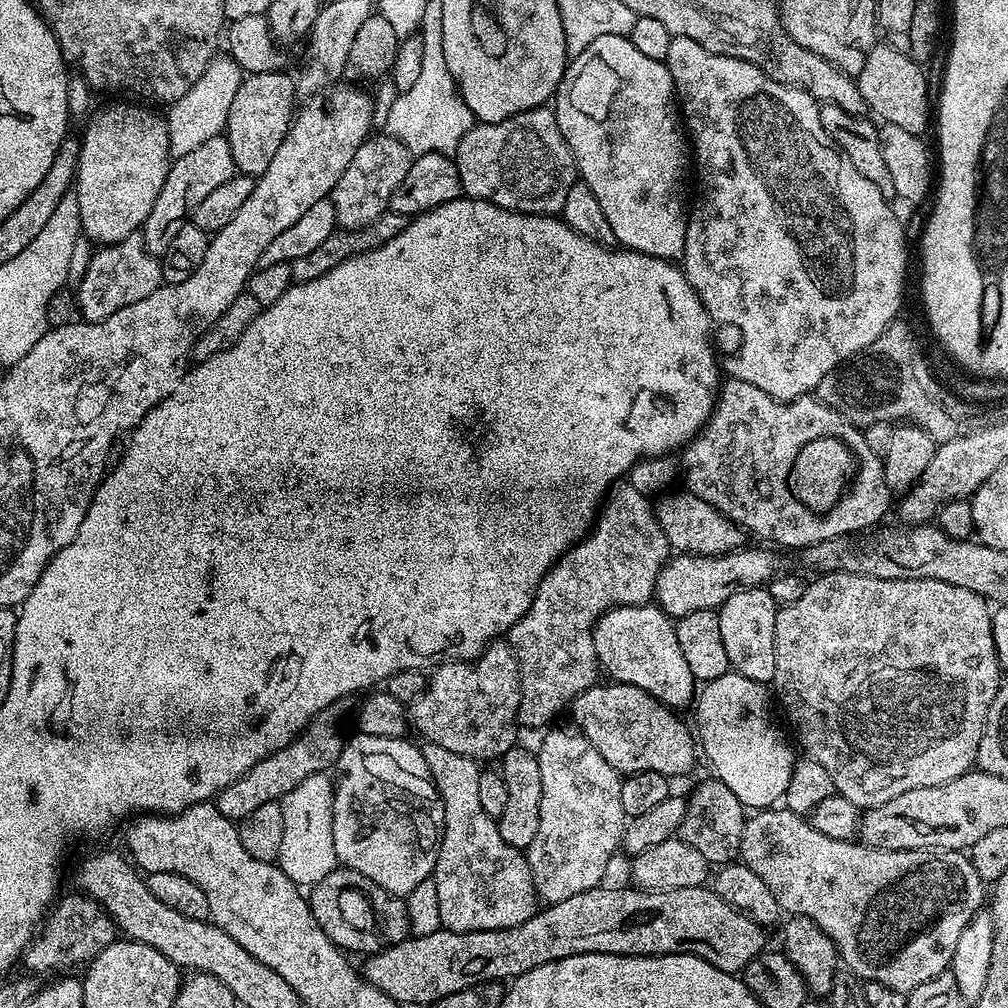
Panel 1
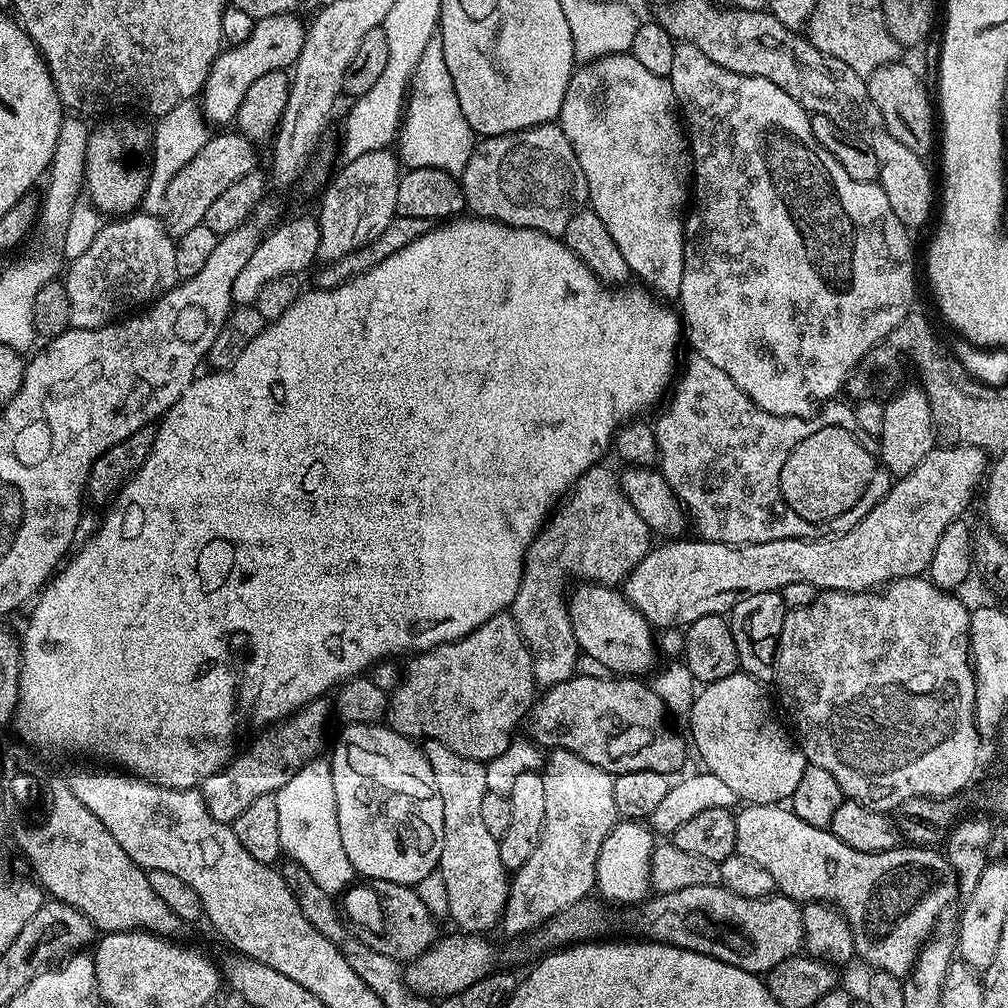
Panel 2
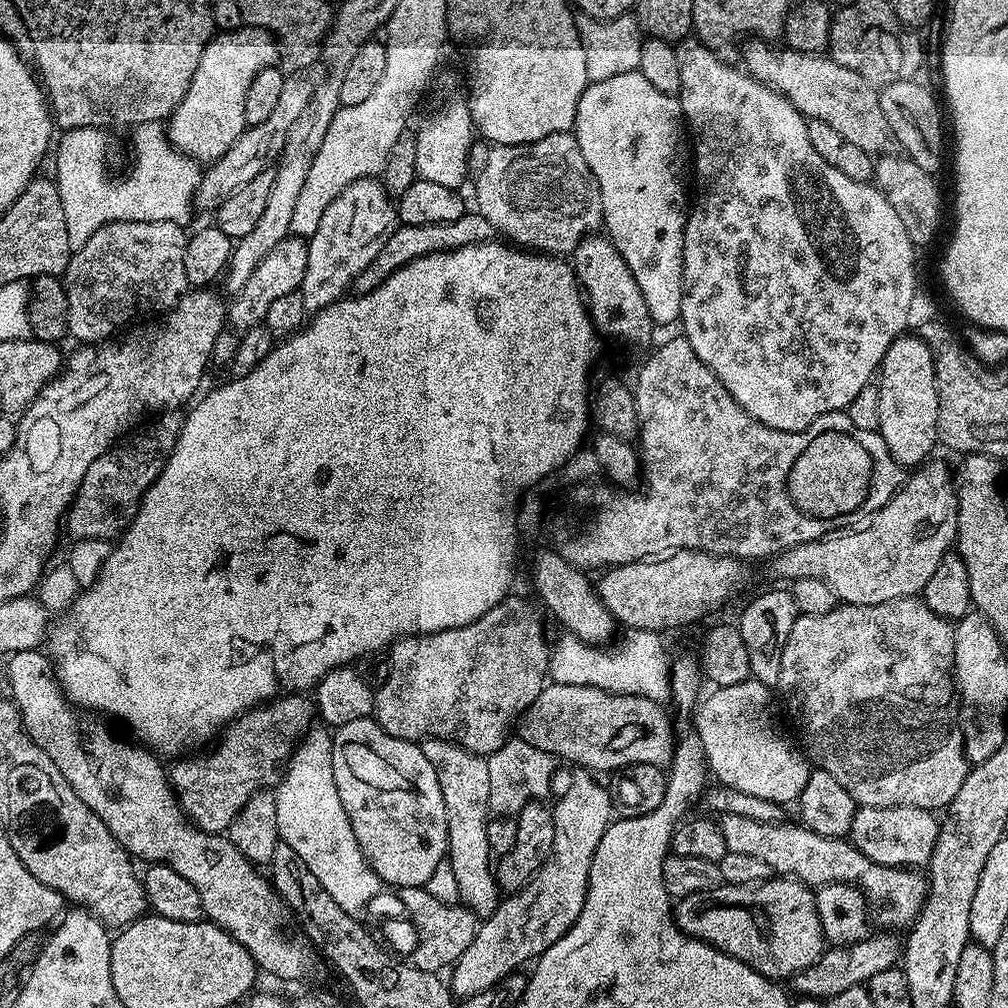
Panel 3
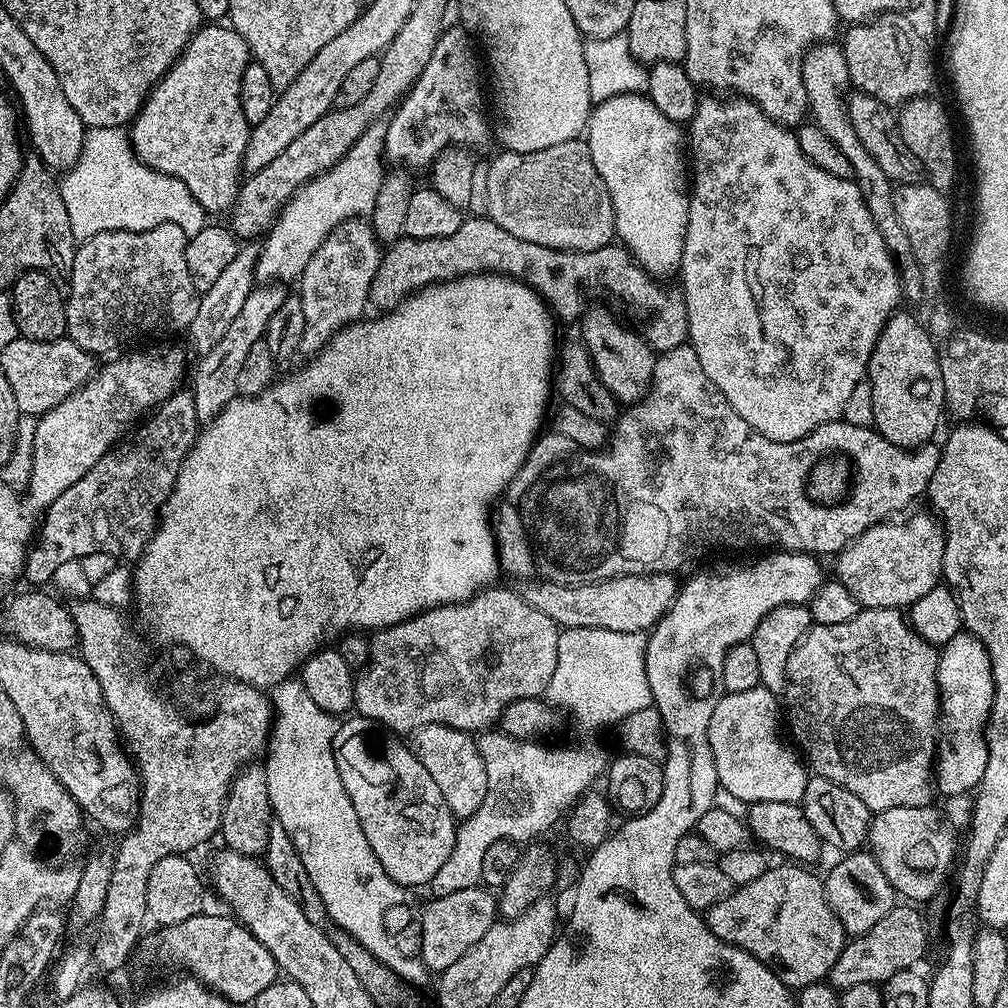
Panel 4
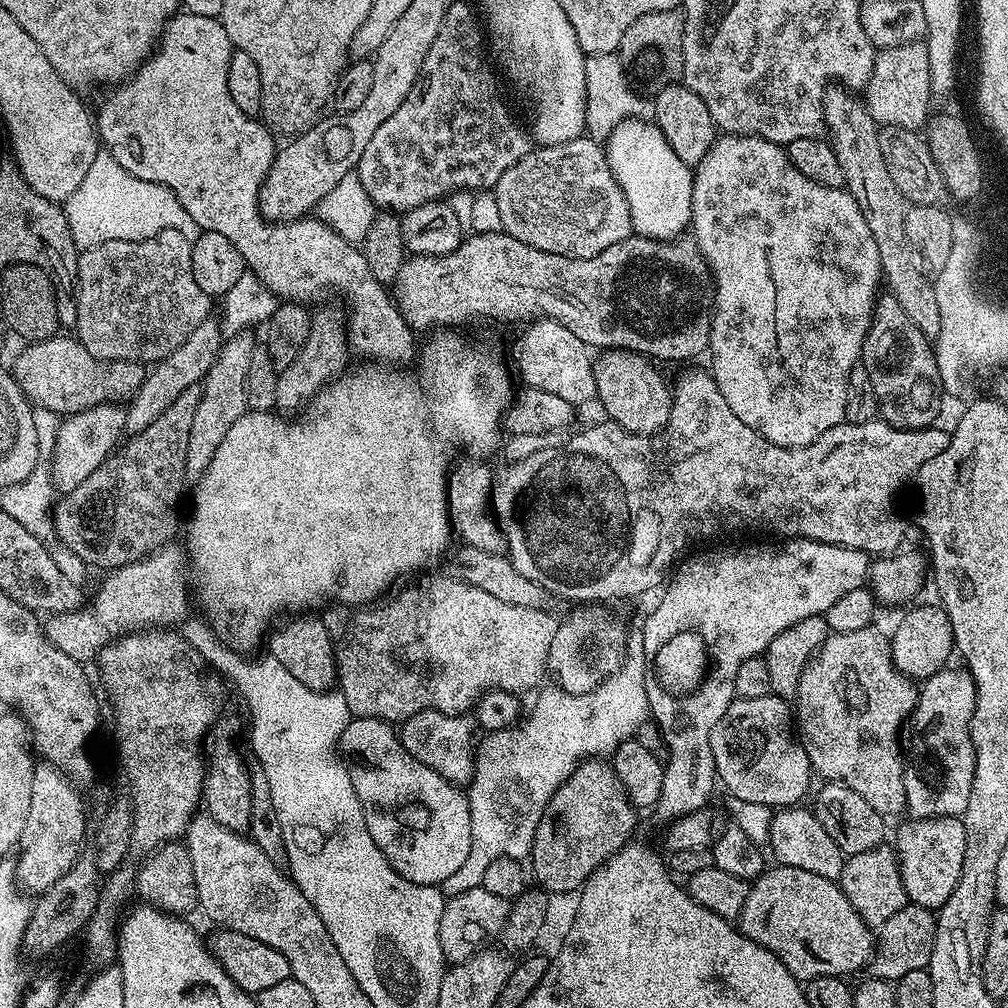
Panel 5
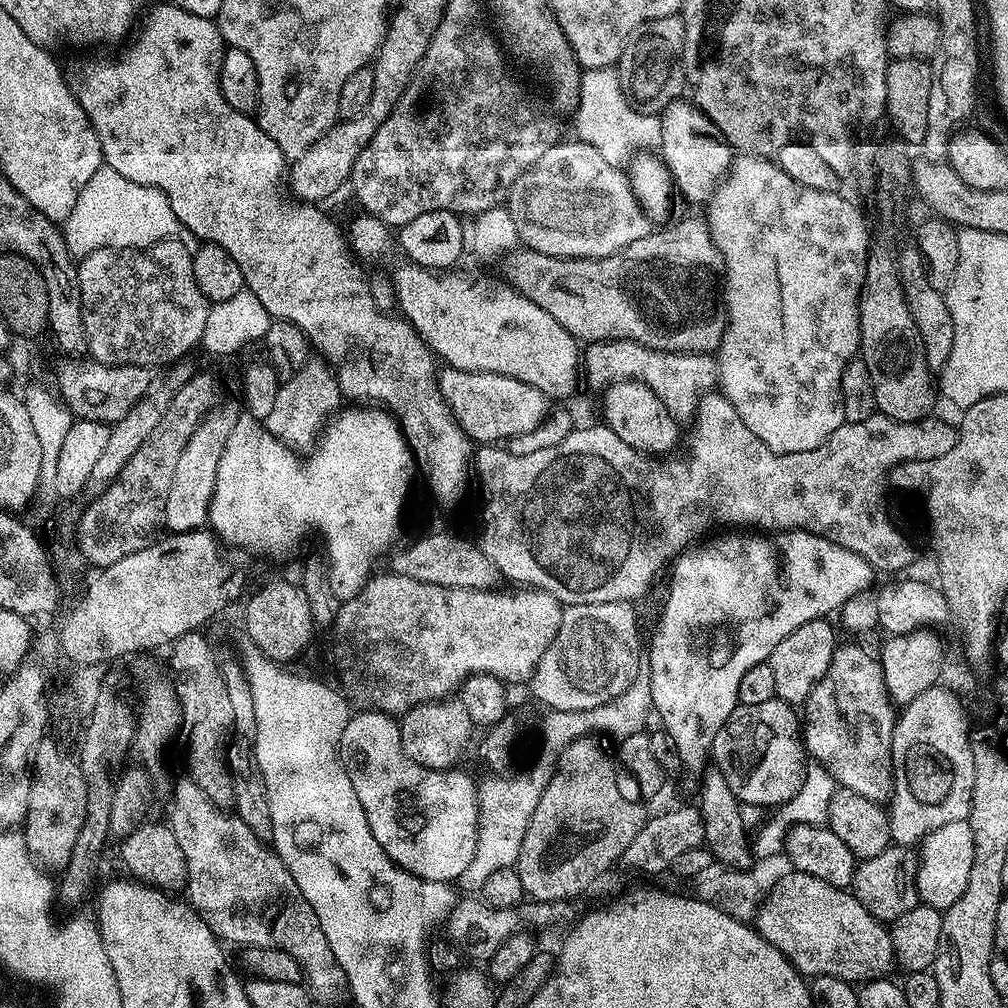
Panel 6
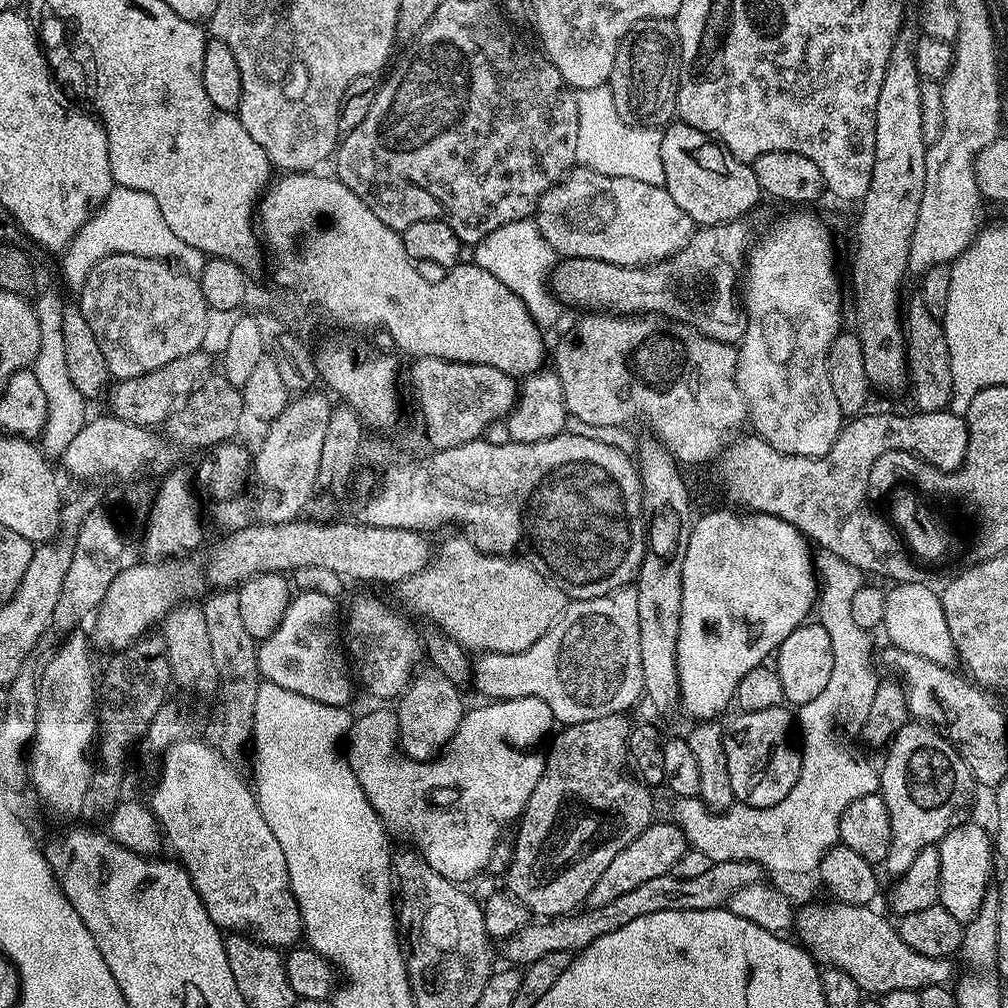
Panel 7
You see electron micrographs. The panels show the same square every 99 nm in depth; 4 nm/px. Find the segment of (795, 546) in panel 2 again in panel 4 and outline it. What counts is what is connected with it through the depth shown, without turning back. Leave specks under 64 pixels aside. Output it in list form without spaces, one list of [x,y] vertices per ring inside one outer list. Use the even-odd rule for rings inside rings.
[[[925,512],[909,520],[897,519],[895,522],[870,526],[870,530],[835,553],[835,579],[840,580],[850,594],[854,594],[861,608],[908,610],[941,583],[944,571],[944,526],[935,515]],[[645,572],[643,576],[615,576],[589,584],[556,584],[553,580],[524,582],[519,585],[520,596],[542,610],[561,629],[601,628],[619,632],[644,632],[656,627],[666,610],[676,600],[678,580],[668,573]]]

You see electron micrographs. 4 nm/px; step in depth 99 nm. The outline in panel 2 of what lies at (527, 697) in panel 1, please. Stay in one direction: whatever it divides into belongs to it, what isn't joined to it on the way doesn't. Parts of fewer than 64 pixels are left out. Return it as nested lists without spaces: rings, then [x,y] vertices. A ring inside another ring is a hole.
[[[606,464],[584,472],[565,502],[532,540],[524,556],[522,582],[510,609],[532,655],[536,683],[544,690],[577,675],[576,659],[582,656],[569,618],[566,588],[564,592],[566,574],[584,582],[616,586],[654,547],[653,533],[622,494],[619,475]]]

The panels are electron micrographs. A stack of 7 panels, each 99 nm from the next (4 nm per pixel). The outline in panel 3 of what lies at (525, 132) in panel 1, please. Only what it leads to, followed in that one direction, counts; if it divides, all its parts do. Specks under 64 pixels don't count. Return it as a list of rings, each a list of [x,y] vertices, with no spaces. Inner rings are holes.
[[[571,131],[551,132],[546,138],[538,138],[538,142],[529,144],[498,144],[489,147],[486,164],[482,166],[480,172],[475,173],[474,180],[476,180],[475,211],[479,212],[482,218],[486,218],[486,222],[490,222],[493,233],[500,235],[501,232],[502,235],[509,236],[509,238],[504,238],[511,241],[513,245],[523,246],[525,249],[535,250],[540,254],[571,254],[578,246],[578,242],[582,242],[585,236],[595,233],[603,225],[604,215],[602,214],[598,182],[594,178],[590,166],[586,166],[586,158],[582,158],[582,150],[578,150],[578,142]]]

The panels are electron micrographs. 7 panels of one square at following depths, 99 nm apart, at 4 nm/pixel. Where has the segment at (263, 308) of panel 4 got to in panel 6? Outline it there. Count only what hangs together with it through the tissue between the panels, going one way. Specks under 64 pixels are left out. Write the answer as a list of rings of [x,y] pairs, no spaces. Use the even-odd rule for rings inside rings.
[[[232,404],[225,408],[217,407],[190,436],[190,442],[186,442],[186,450],[182,450],[182,458],[178,458],[178,467],[174,469],[174,486],[170,486],[170,498],[166,498],[164,522],[169,533],[194,532],[209,523],[208,511],[215,492],[219,463],[222,462],[223,451],[230,438],[230,430],[234,430],[242,415],[241,409],[237,408]]]

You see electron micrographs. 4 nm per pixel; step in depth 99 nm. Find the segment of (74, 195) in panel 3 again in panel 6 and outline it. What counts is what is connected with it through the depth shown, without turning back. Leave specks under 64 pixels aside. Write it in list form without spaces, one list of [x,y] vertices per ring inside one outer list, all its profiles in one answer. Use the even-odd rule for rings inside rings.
[[[101,166],[94,178],[82,186],[74,210],[70,210],[67,220],[63,221],[62,231],[68,252],[73,258],[83,258],[103,248],[148,250],[153,244],[179,237],[182,229],[162,190],[130,182],[130,178],[122,178],[118,170]]]

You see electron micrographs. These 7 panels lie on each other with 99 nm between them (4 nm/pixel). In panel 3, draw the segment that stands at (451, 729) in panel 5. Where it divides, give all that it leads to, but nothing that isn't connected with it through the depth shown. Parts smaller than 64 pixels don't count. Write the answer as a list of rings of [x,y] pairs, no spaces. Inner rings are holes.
[[[425,738],[419,741],[422,754],[430,761],[430,766],[438,774],[438,786],[442,790],[442,802],[446,802],[446,822],[448,823],[448,851],[446,862],[454,870],[454,882],[458,882],[459,903],[477,917],[492,915],[502,899],[500,885],[496,882],[494,857],[490,842],[486,838],[490,809],[490,770],[483,756],[474,754],[451,740]]]

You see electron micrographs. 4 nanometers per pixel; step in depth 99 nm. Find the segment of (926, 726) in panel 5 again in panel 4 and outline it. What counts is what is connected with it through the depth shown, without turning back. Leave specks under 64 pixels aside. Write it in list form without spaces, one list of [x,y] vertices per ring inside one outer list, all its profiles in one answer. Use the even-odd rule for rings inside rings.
[[[961,630],[942,645],[936,661],[936,682],[940,687],[938,724],[942,731],[936,745],[934,788],[939,795],[941,792],[944,796],[960,796],[963,792],[975,790],[986,770],[988,743],[984,727],[988,725],[992,695],[996,689],[988,651],[978,637]]]

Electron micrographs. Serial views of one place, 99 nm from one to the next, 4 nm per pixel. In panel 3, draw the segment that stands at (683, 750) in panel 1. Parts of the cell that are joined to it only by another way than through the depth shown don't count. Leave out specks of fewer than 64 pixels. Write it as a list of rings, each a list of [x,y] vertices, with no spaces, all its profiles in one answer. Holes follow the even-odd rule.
[[[548,682],[520,715],[518,736],[538,750],[596,774],[615,773],[632,764],[664,768],[671,765],[674,747],[672,724],[664,707],[645,696],[607,692],[589,684]]]

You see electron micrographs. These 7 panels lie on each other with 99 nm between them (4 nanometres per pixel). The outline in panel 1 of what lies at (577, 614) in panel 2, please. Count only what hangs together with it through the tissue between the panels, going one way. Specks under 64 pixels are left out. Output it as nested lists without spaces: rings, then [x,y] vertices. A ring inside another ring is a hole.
[[[622,606],[621,608],[612,608],[608,612],[601,614],[597,621],[593,631],[592,637],[594,638],[594,648],[596,657],[599,658],[601,669],[609,676],[613,681],[629,684],[630,686],[638,686],[642,690],[646,690],[646,694],[650,694],[659,704],[665,704],[666,707],[673,710],[681,710],[693,703],[694,697],[698,692],[698,682],[694,678],[694,674],[690,674],[690,666],[686,662],[686,657],[682,654],[682,646],[678,646],[678,634],[676,633],[676,625],[673,617],[667,616],[667,614],[661,610],[658,606]]]

